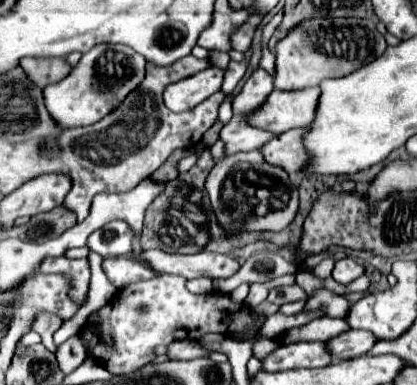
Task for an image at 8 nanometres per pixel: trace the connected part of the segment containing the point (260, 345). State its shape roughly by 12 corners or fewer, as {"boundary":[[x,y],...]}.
{"boundary":[[260,339],[254,345],[258,359],[274,351],[280,343],[276,339]]}

